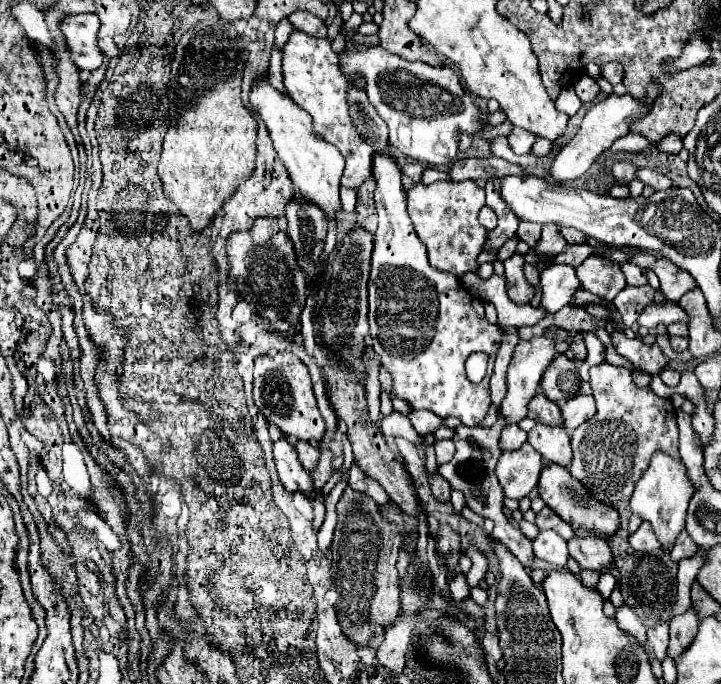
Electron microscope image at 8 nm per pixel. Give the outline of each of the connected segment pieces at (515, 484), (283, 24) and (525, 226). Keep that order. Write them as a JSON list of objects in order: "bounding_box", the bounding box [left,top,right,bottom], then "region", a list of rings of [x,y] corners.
[{"bounding_box":[497,443,543,499],"region":[[[529,443],[515,451],[503,451],[497,463],[497,477],[509,499],[523,499],[537,487],[539,473],[543,469],[543,459]]]},{"bounding_box":[275,19,293,47],"region":[[[289,19],[279,21],[279,25],[277,25],[277,29],[275,29],[275,45],[277,45],[277,47],[283,47],[285,41],[289,39],[291,31],[293,31],[293,27],[289,25]]]},{"bounding_box":[517,221,541,247],"region":[[[519,221],[519,229],[517,229],[517,237],[523,239],[529,247],[535,247],[535,243],[541,237],[541,227],[539,223],[531,223],[531,221]]]}]

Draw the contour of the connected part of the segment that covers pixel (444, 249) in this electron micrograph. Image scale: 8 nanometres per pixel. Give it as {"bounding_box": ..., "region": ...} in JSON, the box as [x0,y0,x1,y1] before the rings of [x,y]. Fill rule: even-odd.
{"bounding_box":[405,181,487,277],"region":[[[437,181],[433,185],[411,185],[411,191],[405,189],[409,203],[409,217],[415,225],[415,233],[425,243],[429,253],[431,267],[439,271],[447,271],[455,277],[465,271],[477,269],[477,255],[483,247],[487,231],[479,225],[477,213],[485,205],[485,191],[475,181]],[[425,203],[441,203],[437,209],[417,209]]]}

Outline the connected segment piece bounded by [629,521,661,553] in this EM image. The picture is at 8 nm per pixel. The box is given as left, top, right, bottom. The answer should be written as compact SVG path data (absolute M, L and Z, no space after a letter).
M643 521L641 527L629 537L629 545L631 545L635 551L643 551L643 553L655 551L655 549L661 547L661 545L657 543L657 539L655 539L655 533L653 533L651 525L649 525L647 521Z

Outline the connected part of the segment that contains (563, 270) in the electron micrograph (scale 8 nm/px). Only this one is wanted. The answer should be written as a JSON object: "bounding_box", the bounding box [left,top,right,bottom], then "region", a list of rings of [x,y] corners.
{"bounding_box":[541,265,581,313],"region":[[[551,265],[541,271],[541,305],[549,313],[557,313],[561,307],[569,305],[581,289],[576,270],[570,265]]]}

